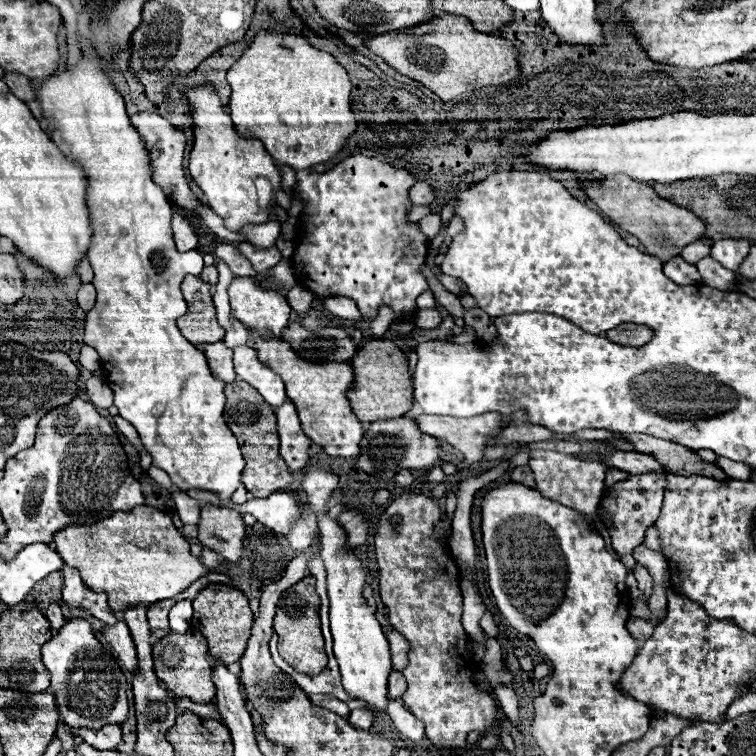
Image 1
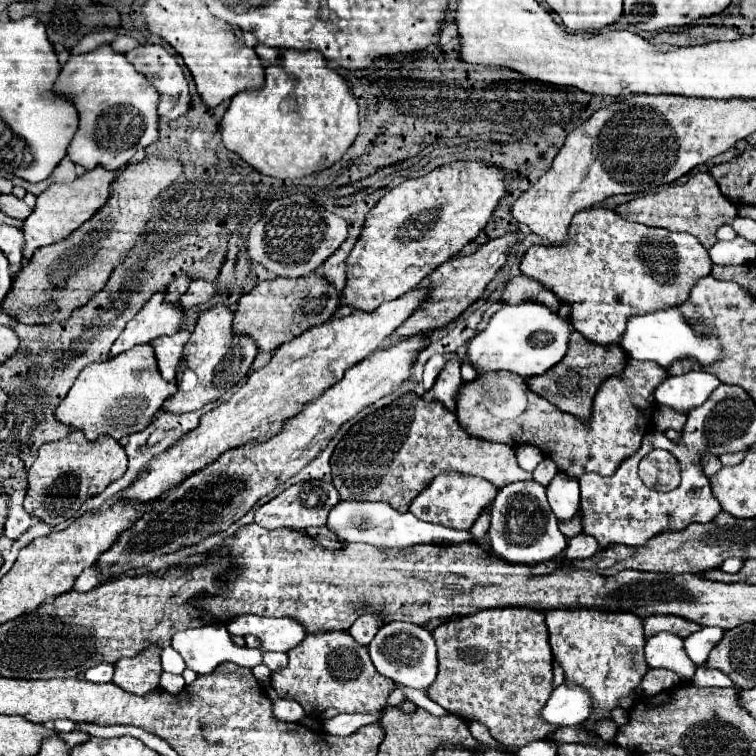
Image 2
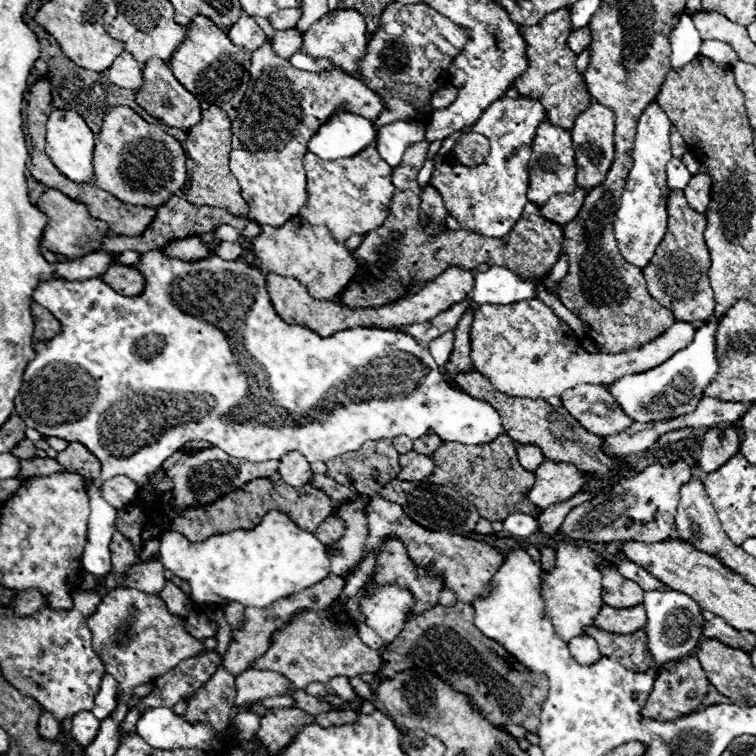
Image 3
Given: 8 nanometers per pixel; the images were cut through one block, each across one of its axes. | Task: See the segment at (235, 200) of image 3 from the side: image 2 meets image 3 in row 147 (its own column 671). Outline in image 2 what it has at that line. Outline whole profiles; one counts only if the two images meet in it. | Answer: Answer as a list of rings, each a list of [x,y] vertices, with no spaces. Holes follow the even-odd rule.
[[[702,172],[690,176],[686,184],[666,184],[660,188],[660,192],[640,196],[626,204],[620,204],[616,212],[630,222],[658,226],[658,228],[676,230],[676,232],[688,232],[696,236],[704,248],[712,248],[718,240],[716,230],[724,224],[732,224],[734,218],[738,216],[738,208],[728,198],[722,196],[714,178]]]

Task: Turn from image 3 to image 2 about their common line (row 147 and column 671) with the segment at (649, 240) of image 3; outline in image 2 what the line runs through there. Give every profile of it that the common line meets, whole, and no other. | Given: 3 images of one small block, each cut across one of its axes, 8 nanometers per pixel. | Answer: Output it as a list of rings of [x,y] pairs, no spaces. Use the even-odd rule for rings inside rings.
[[[660,632],[660,634],[652,636],[652,638],[648,638],[644,654],[646,654],[646,662],[648,662],[650,668],[672,670],[682,680],[694,678],[696,666],[686,656],[680,636],[674,636],[670,632]]]

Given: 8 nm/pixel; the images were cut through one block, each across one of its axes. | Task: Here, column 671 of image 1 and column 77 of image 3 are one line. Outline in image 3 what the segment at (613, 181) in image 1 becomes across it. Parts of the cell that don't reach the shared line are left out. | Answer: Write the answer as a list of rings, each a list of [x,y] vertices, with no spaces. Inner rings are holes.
[[[46,190],[36,206],[48,216],[48,226],[44,230],[44,236],[42,236],[42,246],[48,248],[50,252],[54,254],[62,254],[70,260],[76,260],[76,258],[82,258],[82,256],[88,256],[92,252],[98,252],[100,250],[100,242],[108,236],[110,228],[104,220],[98,220],[98,218],[92,218],[88,214],[88,208],[80,202],[74,202],[72,198],[68,198],[66,194],[58,192],[58,190]]]

